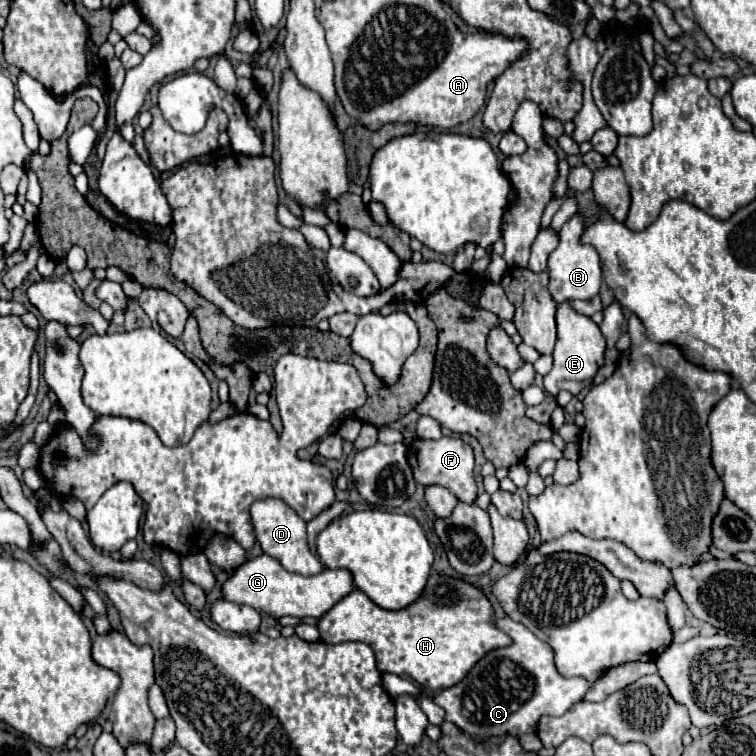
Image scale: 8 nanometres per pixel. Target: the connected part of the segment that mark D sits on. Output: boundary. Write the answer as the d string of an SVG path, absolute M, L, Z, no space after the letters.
M280 499L256 501L256 503L252 503L250 513L252 513L252 523L254 523L256 537L258 537L262 551L266 555L278 559L286 571L300 573L300 575L318 575L324 569L324 565L318 561L318 557L314 553L310 553L310 547L306 541L306 521L300 519L284 501L280 501Z

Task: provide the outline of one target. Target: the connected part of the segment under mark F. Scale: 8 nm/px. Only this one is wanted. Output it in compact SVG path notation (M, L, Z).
M442 437L438 441L414 439L408 447L408 463L414 471L414 481L420 485L442 485L464 503L474 503L478 487L474 481L474 453L468 443L456 437Z

